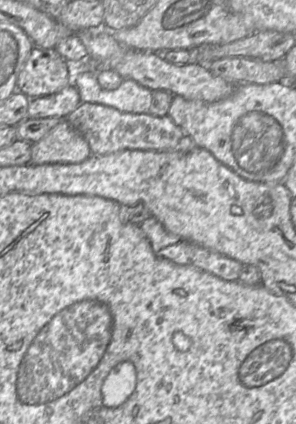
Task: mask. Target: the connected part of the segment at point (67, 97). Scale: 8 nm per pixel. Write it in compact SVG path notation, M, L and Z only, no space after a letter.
M73 82L60 91L29 99L29 118L64 119L81 103L80 95Z

